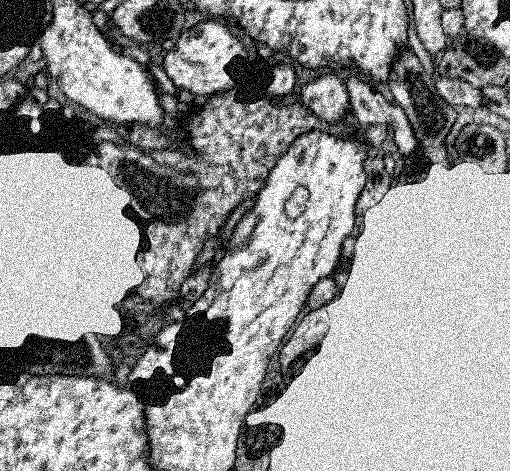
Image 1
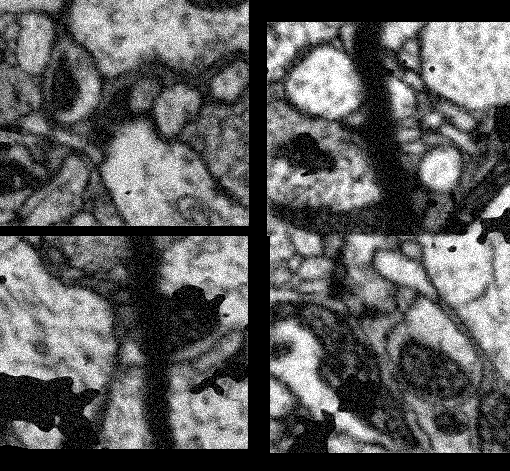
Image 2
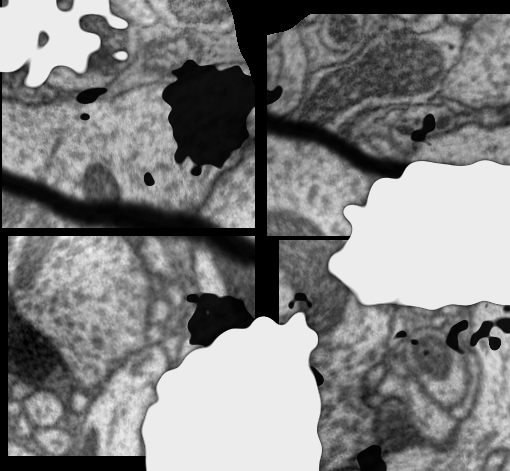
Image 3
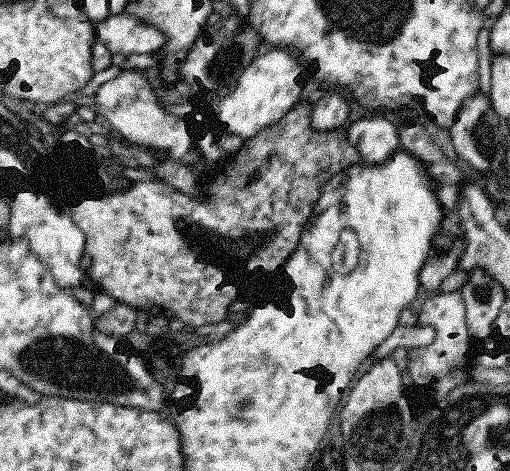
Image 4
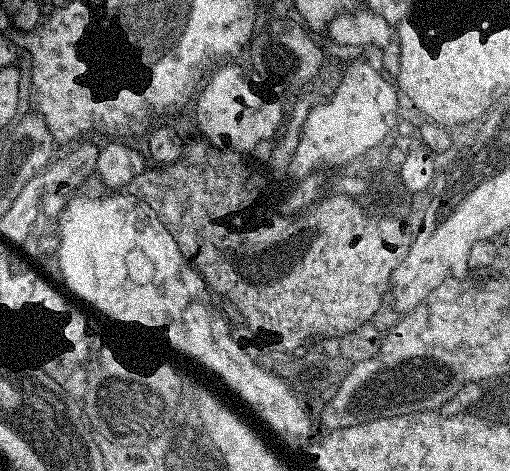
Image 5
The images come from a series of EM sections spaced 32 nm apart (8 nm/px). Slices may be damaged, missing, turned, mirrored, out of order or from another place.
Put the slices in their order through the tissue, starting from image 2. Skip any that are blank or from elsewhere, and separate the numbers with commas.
2, 4, 5, 1, 3

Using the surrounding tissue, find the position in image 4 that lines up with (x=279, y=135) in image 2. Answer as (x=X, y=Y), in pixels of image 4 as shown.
(x=289, y=134)

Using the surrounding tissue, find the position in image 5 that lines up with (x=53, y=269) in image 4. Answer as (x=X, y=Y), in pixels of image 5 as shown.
(x=415, y=299)

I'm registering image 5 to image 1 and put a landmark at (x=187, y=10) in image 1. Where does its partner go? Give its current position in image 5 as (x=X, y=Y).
(x=251, y=51)

